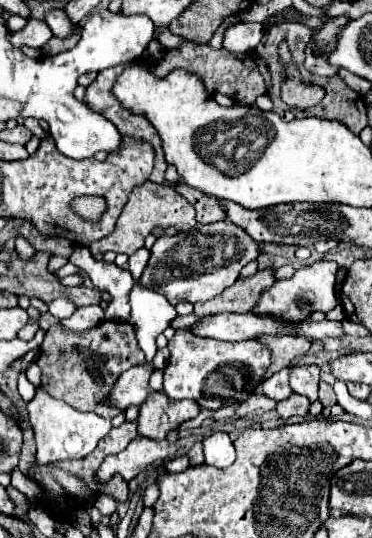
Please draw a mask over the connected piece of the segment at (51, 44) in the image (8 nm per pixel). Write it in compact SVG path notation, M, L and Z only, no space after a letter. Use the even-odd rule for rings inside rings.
M78 26L78 32L76 32L74 36L68 36L68 38L64 38L64 40L52 36L52 38L46 42L46 46L42 48L42 52L44 52L44 54L58 54L58 52L62 52L62 50L66 50L66 48L72 48L72 46L80 40L80 34L82 34L82 26Z

